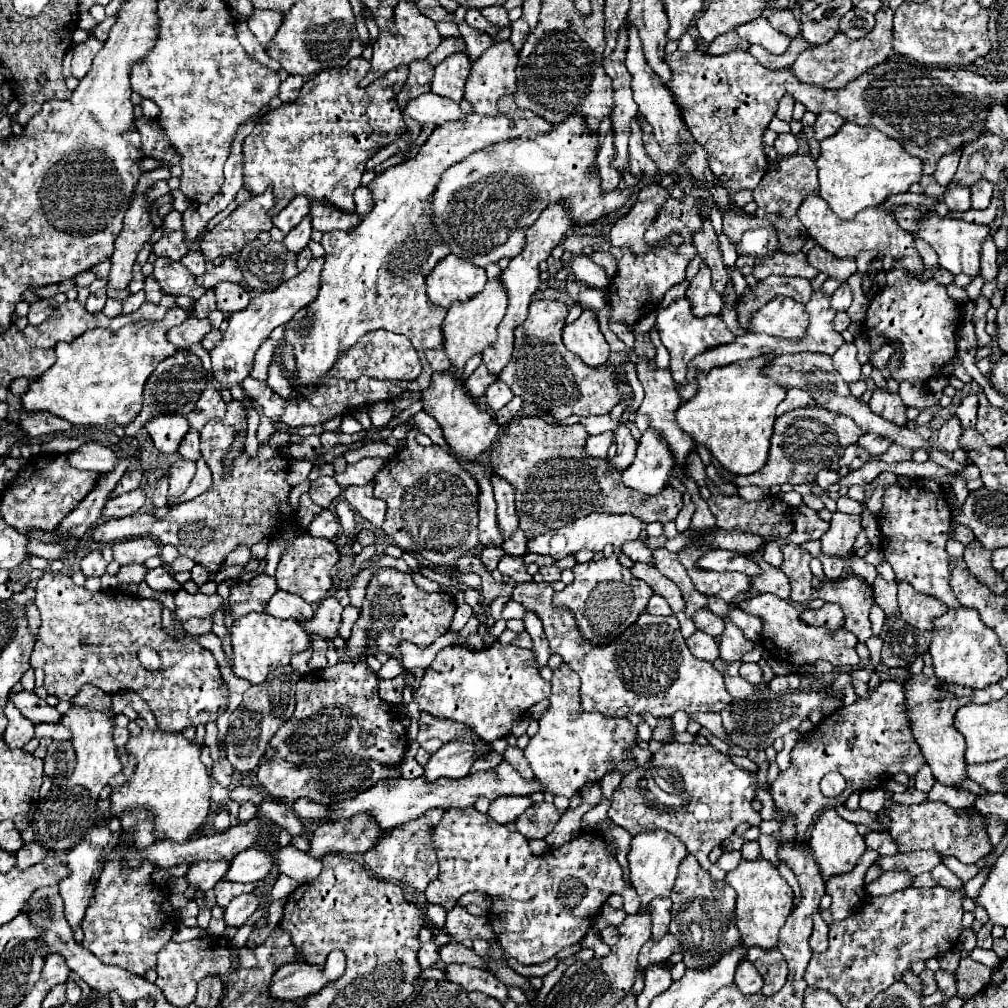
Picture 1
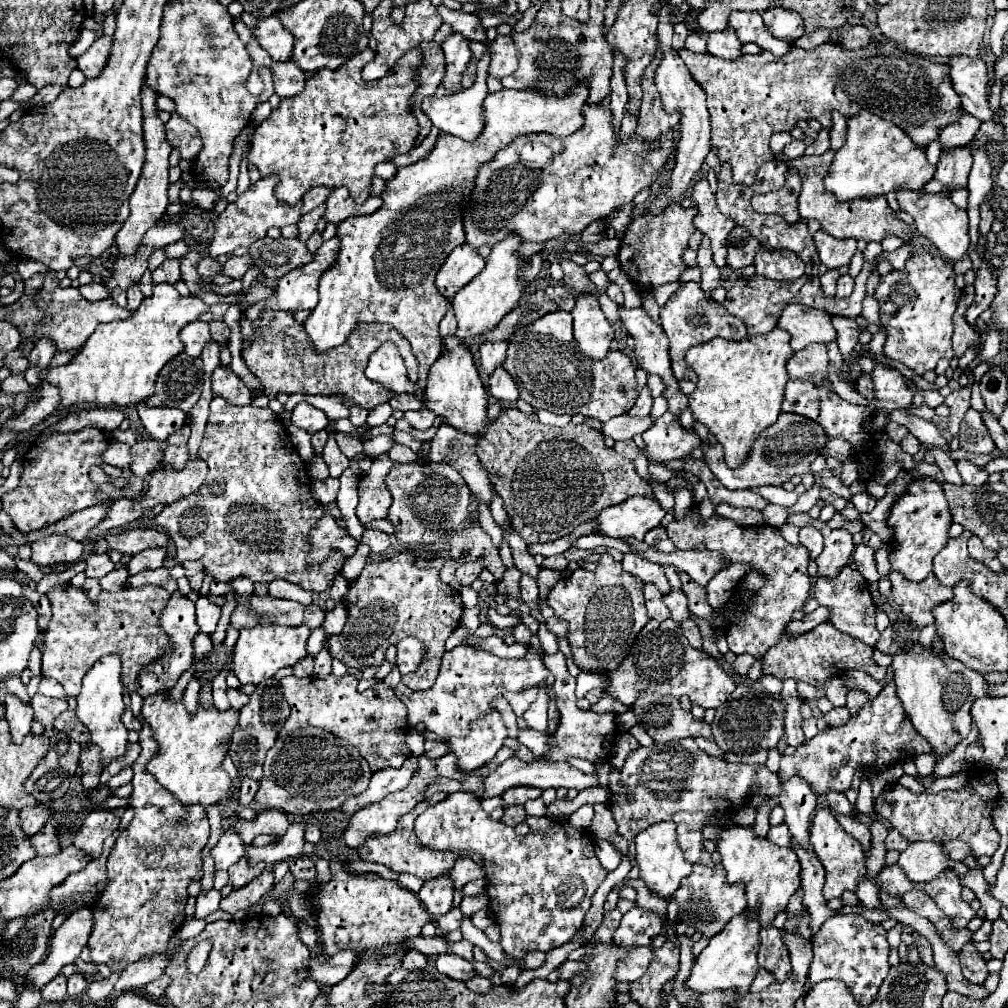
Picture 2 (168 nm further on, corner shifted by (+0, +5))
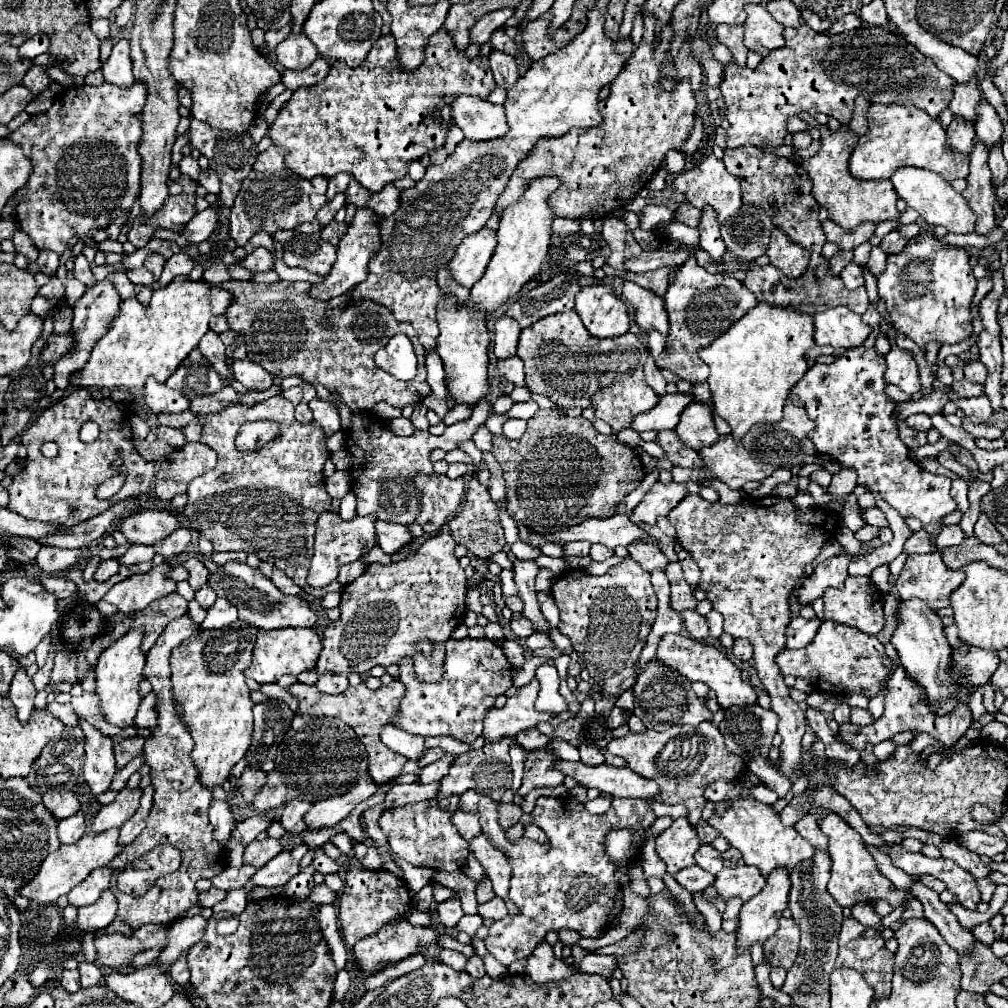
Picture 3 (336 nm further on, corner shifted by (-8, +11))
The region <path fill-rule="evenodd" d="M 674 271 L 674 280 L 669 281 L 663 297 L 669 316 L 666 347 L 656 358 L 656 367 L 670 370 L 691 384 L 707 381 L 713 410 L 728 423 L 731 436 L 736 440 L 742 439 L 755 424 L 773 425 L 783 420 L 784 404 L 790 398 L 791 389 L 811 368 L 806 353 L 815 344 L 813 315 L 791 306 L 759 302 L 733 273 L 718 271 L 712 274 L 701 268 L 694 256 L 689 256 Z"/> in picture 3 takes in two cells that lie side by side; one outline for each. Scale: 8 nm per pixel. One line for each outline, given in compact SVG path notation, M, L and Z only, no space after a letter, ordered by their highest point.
M689 256L675 271L674 280L669 281L663 300L669 316L669 329L664 352L655 360L656 367L670 370L680 378L691 382L707 381L709 369L698 357L701 348L707 348L726 333L742 316L758 304L752 291L748 290L733 273L718 271L712 274L701 268L696 257Z
M759 302L751 308L749 312L746 312L746 315L742 316L741 320L738 320L726 333L722 334L717 340L714 340L710 346L707 348L701 348L698 351L698 357L700 357L708 366L709 375L707 378L707 384L710 387L710 392L712 393L711 397L713 400L713 410L715 414L728 423L730 429L732 430L731 436L736 440L742 439L747 432L750 431L755 424L765 424L773 425L778 421L783 420L783 408L787 398L790 398L791 389L793 386L804 377L804 374L811 368L810 361L806 358L806 353L814 346L814 318L813 315L800 312L791 306L780 306L780 305L770 305L766 302Z

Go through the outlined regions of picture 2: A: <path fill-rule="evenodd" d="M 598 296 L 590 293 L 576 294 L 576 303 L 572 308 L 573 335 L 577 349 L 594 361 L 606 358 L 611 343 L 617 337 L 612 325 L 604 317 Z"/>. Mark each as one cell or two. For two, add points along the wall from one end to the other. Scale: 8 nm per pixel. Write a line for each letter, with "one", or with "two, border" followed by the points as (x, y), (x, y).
A: one

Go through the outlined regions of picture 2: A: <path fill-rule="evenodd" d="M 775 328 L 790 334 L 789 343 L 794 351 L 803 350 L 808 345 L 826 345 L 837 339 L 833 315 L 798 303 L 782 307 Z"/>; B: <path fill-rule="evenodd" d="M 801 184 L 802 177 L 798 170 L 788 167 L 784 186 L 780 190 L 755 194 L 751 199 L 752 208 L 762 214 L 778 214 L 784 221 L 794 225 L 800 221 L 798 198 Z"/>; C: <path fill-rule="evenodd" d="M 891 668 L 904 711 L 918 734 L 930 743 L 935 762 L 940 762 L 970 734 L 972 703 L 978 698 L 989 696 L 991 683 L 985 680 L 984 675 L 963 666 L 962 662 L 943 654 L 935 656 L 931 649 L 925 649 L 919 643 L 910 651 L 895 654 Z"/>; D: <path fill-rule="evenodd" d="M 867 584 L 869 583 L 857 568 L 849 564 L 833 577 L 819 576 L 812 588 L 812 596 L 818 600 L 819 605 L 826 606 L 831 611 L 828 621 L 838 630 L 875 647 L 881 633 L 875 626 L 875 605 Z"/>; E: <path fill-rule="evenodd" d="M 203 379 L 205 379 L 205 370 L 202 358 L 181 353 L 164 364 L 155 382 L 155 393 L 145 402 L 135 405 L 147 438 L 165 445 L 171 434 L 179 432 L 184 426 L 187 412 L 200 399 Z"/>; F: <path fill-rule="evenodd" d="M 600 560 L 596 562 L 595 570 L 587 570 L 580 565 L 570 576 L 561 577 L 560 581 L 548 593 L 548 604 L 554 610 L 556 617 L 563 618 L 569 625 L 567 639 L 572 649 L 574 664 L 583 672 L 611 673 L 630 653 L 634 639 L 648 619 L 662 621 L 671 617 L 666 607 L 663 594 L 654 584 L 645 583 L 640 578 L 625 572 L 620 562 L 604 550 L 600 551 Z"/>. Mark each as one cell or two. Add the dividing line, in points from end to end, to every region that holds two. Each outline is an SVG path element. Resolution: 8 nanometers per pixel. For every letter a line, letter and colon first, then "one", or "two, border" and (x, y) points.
A: one
B: one
C: one
D: one
E: two, border (144, 403), (150, 407), (177, 407), (186, 413)
F: two, border (645, 583), (642, 593), (646, 613), (649, 618)

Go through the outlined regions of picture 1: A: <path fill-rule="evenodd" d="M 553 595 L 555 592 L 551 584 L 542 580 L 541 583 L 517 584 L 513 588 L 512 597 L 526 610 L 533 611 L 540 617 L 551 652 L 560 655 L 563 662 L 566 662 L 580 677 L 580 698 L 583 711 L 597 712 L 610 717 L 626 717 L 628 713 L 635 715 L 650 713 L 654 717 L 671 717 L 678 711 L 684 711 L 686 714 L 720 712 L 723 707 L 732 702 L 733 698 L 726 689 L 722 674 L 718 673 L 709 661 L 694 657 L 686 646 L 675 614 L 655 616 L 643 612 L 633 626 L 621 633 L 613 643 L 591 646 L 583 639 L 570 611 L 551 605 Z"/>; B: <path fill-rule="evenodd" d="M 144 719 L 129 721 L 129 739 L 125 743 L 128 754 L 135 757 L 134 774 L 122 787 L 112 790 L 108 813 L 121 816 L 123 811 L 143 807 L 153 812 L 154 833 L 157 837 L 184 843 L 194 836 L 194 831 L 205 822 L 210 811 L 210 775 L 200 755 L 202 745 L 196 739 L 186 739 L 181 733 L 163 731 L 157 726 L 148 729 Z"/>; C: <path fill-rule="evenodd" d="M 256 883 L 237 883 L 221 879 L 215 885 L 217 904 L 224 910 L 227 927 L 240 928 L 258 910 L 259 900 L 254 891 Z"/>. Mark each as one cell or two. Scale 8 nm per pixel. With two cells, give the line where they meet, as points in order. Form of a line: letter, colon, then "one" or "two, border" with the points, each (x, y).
A: one
B: one
C: two, border (251, 893), (247, 892), (236, 896), (225, 909)

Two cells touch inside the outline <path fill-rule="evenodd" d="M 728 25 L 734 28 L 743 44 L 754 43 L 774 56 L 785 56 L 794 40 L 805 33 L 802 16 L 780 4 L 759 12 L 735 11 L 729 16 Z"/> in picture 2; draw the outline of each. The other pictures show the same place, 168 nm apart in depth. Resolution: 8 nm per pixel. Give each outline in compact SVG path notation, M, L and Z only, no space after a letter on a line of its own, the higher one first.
M780 4L761 13L770 33L780 40L794 43L805 33L802 16L794 11L782 7Z
M735 11L729 16L728 25L734 28L739 41L743 44L754 43L763 51L771 52L774 56L785 56L793 43L774 37L764 24L759 12Z

